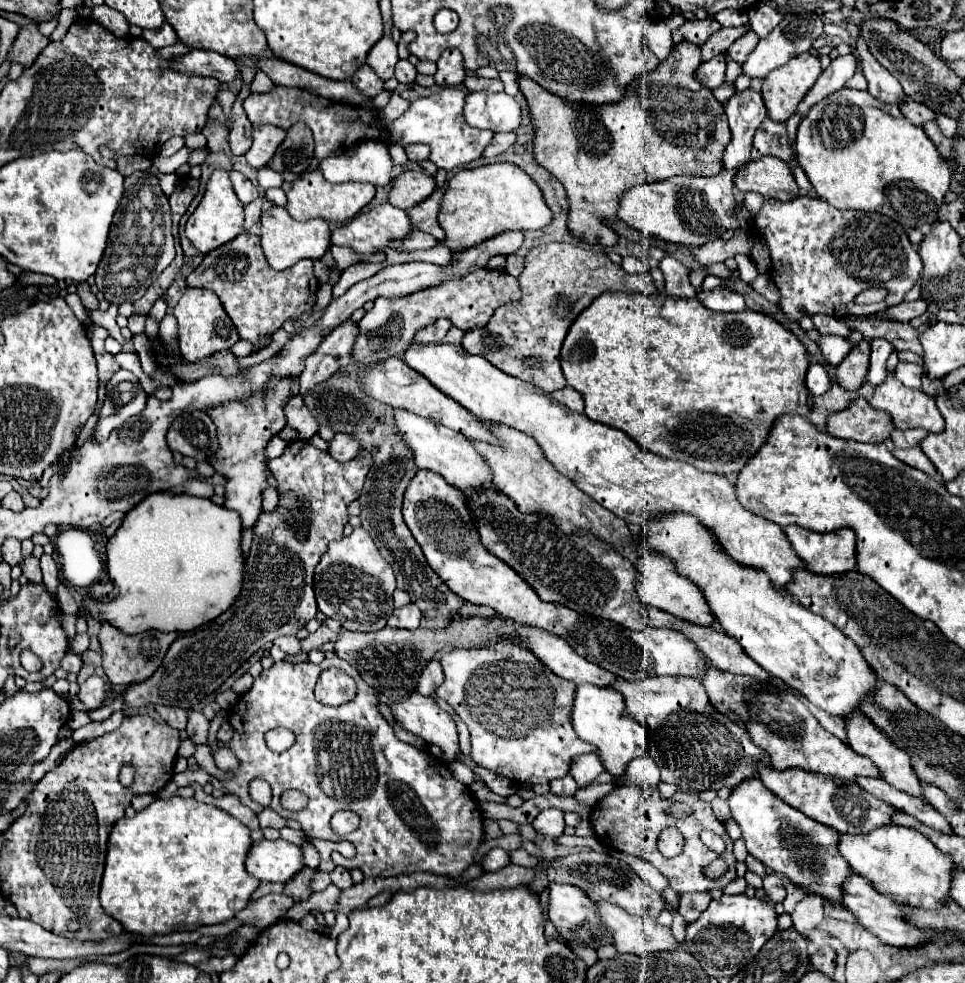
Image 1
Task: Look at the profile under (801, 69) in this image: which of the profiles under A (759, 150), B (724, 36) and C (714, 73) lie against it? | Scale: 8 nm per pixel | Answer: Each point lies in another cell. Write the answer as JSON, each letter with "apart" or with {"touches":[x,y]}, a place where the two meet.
{"A":{"touches":[775,120]},"B":"apart","C":"apart"}

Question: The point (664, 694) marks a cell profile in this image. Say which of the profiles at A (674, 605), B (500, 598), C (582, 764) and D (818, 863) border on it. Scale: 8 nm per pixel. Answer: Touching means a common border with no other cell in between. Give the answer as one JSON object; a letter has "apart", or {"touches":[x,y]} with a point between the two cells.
{"A":"apart","B":{"touches":[657,675]},"C":"apart","D":{"touches":[743,780]}}

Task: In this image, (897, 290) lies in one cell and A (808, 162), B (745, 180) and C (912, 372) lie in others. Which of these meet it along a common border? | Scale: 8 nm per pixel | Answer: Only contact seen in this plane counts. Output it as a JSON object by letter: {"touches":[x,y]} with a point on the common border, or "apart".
{"A":{"touches":[861,210]},"B":{"touches":[782,201]},"C":"apart"}

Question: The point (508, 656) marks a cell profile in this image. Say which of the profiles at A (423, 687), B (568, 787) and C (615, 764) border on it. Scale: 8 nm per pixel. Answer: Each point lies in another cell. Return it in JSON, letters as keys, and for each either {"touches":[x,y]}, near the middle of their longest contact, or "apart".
{"A":{"touches":[443,676]},"B":{"touches":[558,778]},"C":{"touches":[573,728]}}

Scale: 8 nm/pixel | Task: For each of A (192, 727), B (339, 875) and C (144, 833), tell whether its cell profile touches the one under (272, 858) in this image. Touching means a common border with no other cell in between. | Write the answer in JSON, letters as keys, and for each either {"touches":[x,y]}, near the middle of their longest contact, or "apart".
{"A":"apart","B":"apart","C":{"touches":[246,867]}}

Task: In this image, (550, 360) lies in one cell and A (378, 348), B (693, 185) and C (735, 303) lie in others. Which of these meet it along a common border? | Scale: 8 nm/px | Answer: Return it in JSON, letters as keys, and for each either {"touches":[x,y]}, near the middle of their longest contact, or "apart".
{"A":{"touches":[500,307]},"B":"apart","C":"apart"}

